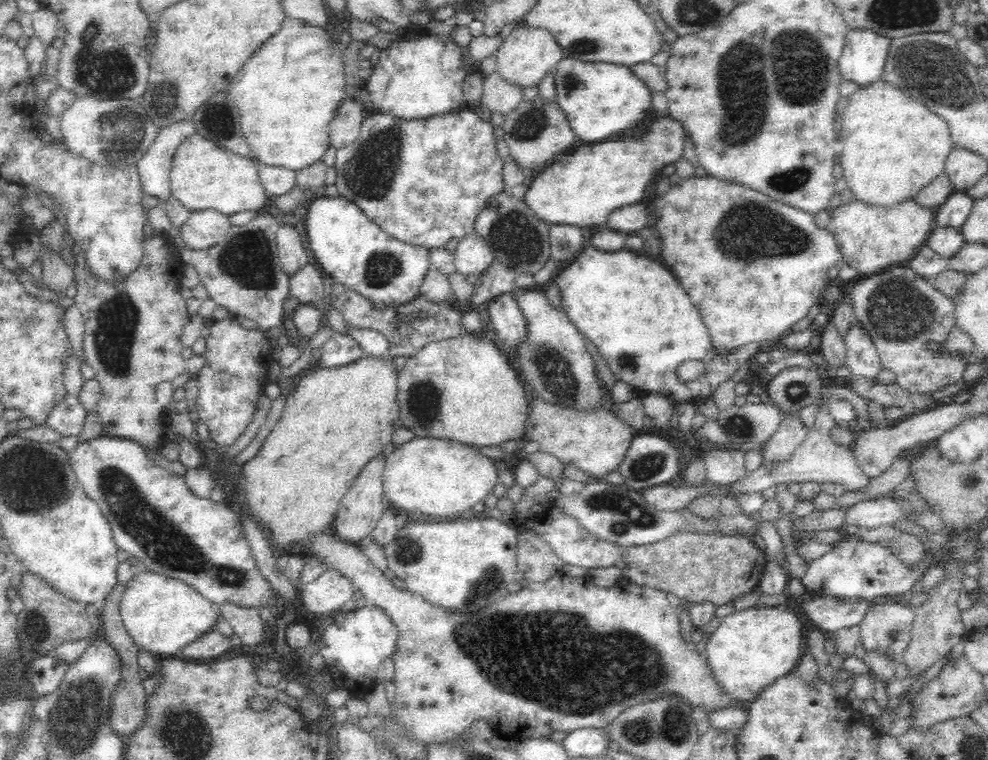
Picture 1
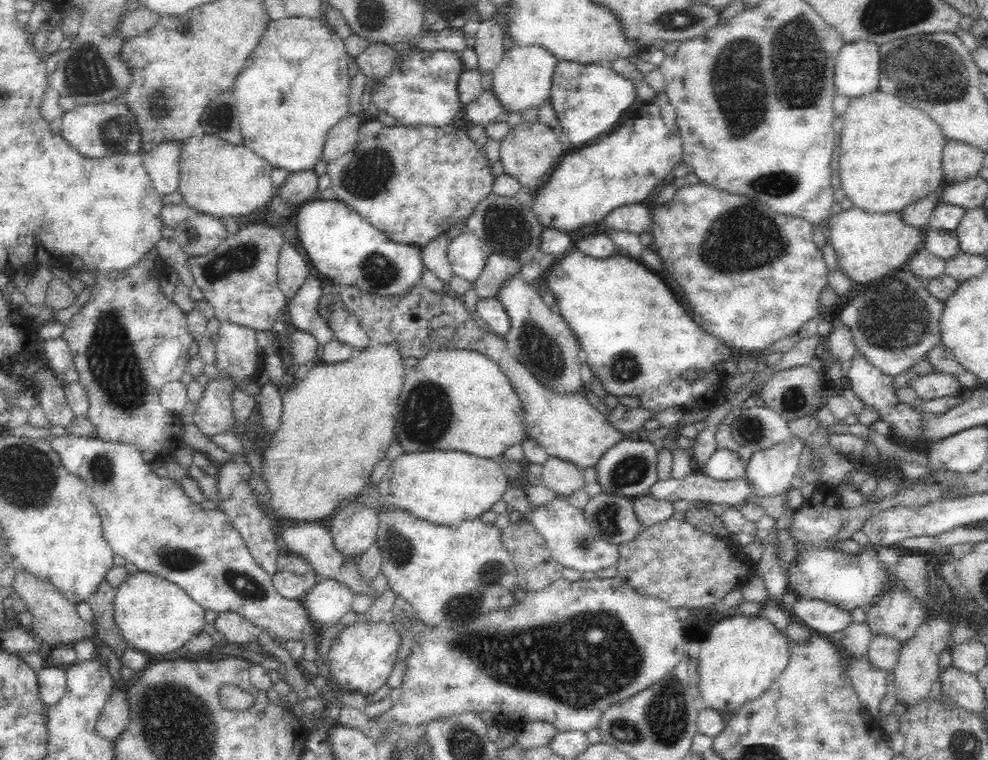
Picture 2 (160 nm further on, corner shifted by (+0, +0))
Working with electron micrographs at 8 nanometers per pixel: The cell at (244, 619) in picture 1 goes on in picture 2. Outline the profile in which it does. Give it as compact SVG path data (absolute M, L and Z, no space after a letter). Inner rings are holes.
M220 612L215 620L216 630L226 638L227 643L246 644L258 639L261 628L236 612Z

